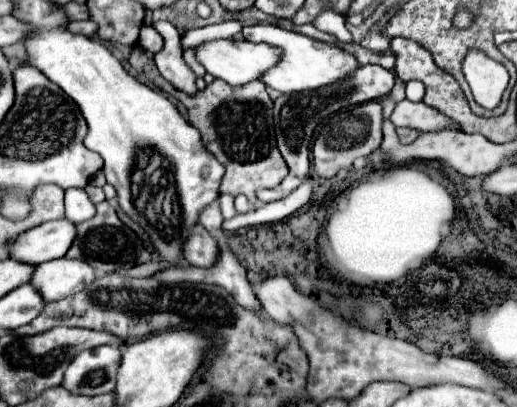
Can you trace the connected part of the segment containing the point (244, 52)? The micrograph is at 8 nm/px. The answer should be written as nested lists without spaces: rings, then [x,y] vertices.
[[[210,40],[194,48],[196,50],[196,60],[206,68],[208,74],[214,78],[222,78],[232,86],[242,86],[246,82],[252,82],[262,74],[262,70],[268,70],[278,62],[278,50],[274,46],[266,44],[254,44],[246,40]]]

